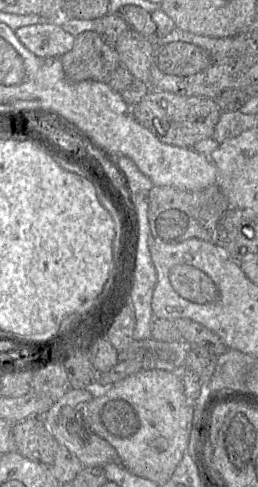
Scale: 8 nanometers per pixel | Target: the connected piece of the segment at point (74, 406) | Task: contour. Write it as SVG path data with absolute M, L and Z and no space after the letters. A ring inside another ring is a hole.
M69 388L66 393L48 409L44 414L44 420L49 427L57 445L64 446L87 466L104 466L107 463L117 461L117 452L105 439L95 435L85 425L81 418L81 407L93 398L87 389ZM80 427L84 428L80 428Z

